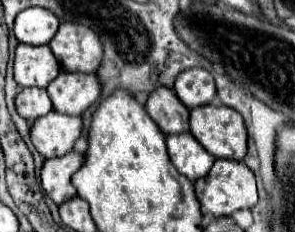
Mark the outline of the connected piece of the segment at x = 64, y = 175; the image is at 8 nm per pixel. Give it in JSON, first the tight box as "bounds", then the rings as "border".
{"bounds":[41,151,85,205],"border":[[[69,151],[63,157],[45,159],[41,169],[41,185],[45,193],[59,205],[63,201],[69,201],[77,195],[75,187],[71,185],[71,175],[83,165],[85,155],[77,151]]]}

